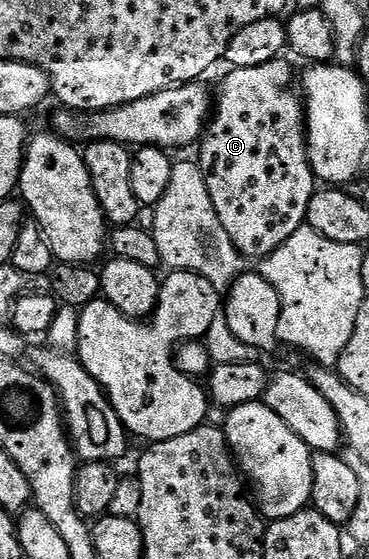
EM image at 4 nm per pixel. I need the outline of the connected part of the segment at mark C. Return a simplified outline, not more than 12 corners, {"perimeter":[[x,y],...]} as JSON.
{"perimeter":[[278,59],[230,68],[203,134],[211,203],[246,259],[305,224],[305,106]]}

